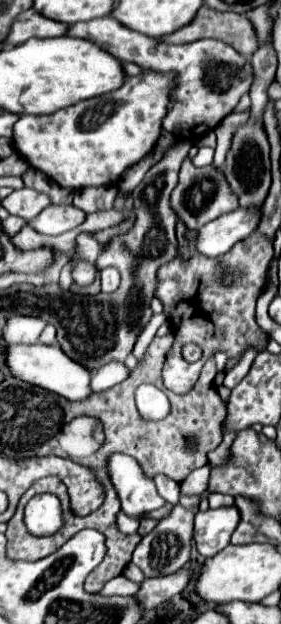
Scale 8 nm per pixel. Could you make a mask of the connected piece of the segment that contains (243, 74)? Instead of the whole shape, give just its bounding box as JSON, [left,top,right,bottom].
[66,16,252,142]

